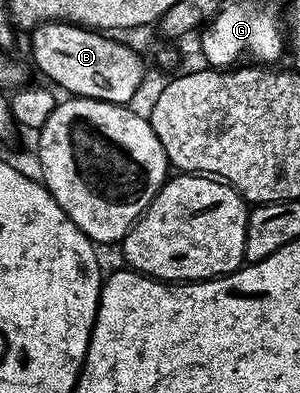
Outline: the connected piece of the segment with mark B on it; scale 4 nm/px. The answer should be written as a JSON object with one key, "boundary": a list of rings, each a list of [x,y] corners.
{"boundary":[[[48,22],[38,25],[30,36],[36,66],[52,80],[52,85],[60,84],[72,97],[127,106],[143,84],[142,58],[129,45],[110,40],[107,37],[110,35],[102,31],[66,22]]]}

